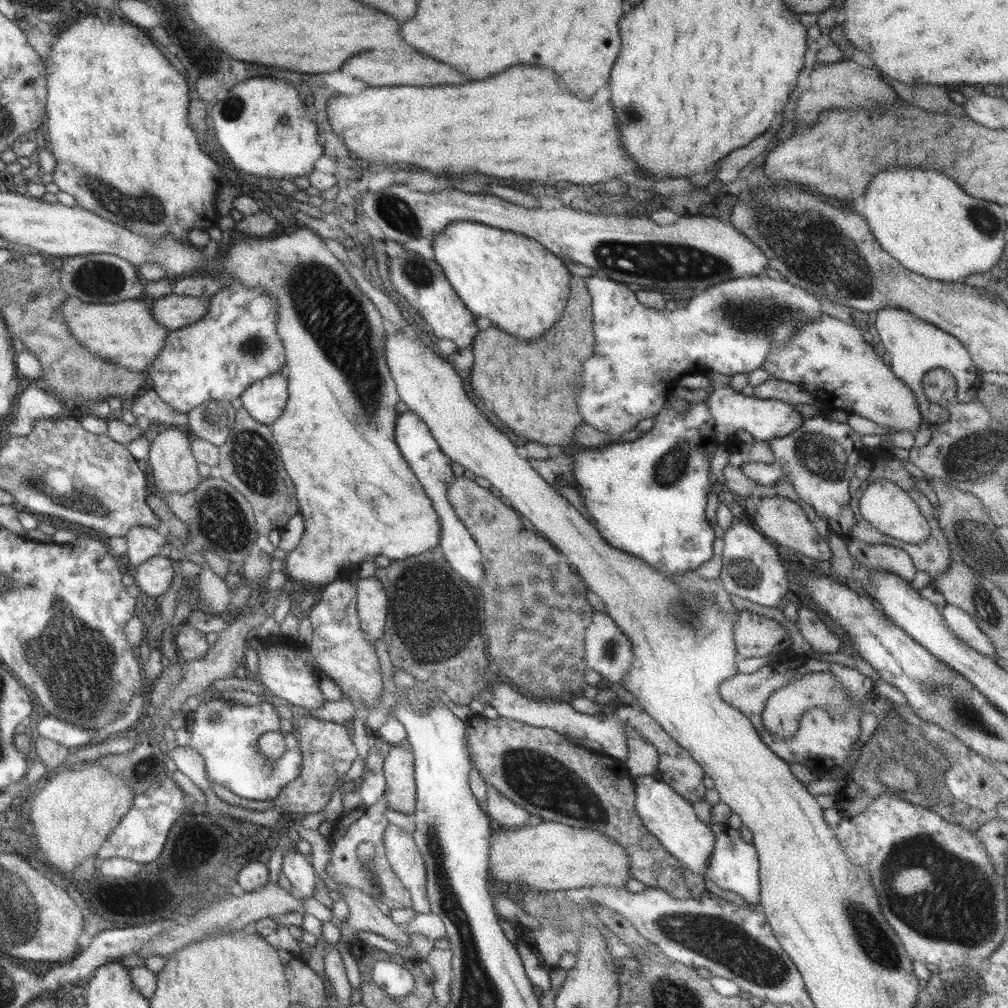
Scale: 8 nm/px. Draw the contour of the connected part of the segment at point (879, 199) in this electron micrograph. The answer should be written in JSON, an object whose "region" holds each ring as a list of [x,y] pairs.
{"region":[[[917,168],[881,170],[869,180],[863,202],[865,210],[861,214],[879,246],[903,268],[931,280],[961,283],[969,275],[985,272],[997,264],[1007,244],[1002,206],[967,196],[951,178],[937,172]]]}

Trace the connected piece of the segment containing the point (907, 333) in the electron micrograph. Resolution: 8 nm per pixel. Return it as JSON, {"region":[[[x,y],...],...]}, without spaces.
{"region":[[[885,306],[876,311],[874,328],[876,340],[880,340],[888,354],[891,372],[913,392],[918,410],[924,422],[931,427],[939,426],[948,420],[948,411],[933,402],[927,401],[922,388],[922,378],[927,370],[943,369],[951,373],[956,382],[956,401],[970,406],[975,399],[979,381],[977,368],[963,343],[940,328],[913,316],[911,312],[899,310],[899,307]]]}

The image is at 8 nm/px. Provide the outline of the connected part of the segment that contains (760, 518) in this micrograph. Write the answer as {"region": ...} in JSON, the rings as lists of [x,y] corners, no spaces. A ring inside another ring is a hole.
{"region":[[[761,497],[755,499],[755,502],[757,511],[751,512],[749,516],[753,526],[765,538],[773,538],[775,544],[787,546],[794,552],[805,554],[809,558],[826,562],[830,560],[831,551],[828,544],[817,535],[815,528],[813,528],[811,522],[805,516],[805,512],[798,504],[785,497]]]}

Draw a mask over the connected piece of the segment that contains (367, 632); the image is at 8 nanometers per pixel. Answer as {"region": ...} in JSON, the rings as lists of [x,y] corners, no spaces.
{"region":[[[361,578],[356,582],[356,611],[359,628],[369,644],[382,638],[388,608],[387,593],[377,578]]]}

